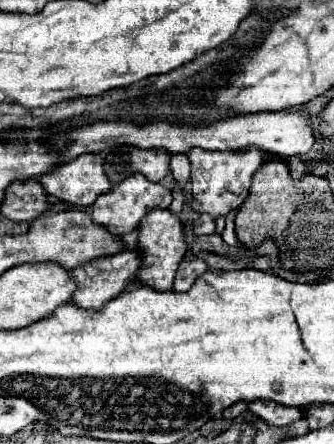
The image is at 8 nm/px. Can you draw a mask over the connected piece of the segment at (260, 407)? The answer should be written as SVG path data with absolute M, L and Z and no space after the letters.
M255 400L249 404L249 410L273 426L289 426L303 418L305 408L303 406L279 406L277 402Z

